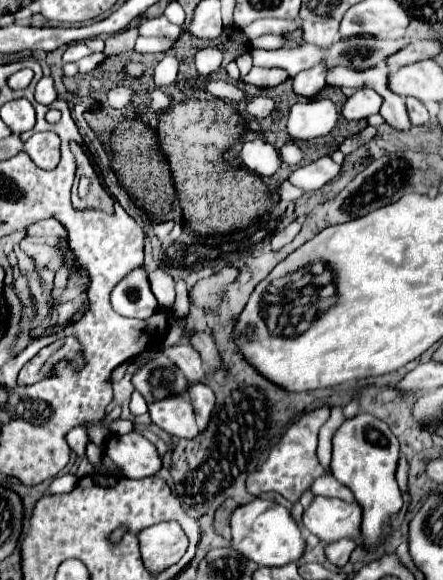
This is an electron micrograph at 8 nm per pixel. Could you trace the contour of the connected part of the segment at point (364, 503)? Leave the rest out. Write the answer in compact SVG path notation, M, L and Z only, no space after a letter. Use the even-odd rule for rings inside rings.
M358 414L348 418L332 438L332 474L338 482L354 492L354 498L364 510L362 518L362 546L374 548L382 538L382 526L390 520L394 510L402 508L402 496L394 482L394 470L398 466L400 446L386 422L372 414Z

